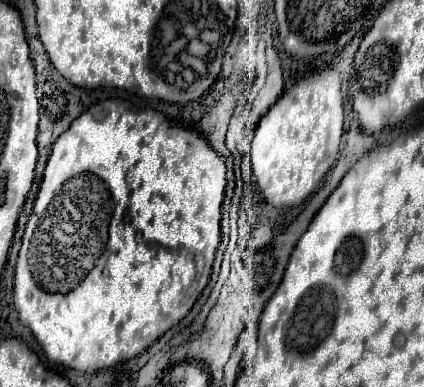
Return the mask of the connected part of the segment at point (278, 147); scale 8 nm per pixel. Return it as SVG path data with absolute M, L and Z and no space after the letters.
M334 68L310 74L286 90L262 116L252 136L252 170L264 200L272 206L298 206L314 194L338 158L342 126L342 80Z

